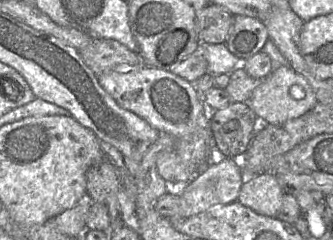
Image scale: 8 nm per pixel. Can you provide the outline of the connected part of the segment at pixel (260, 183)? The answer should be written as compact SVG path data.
M264 173L246 179L238 201L258 214L276 218L282 206L284 190L274 173Z

